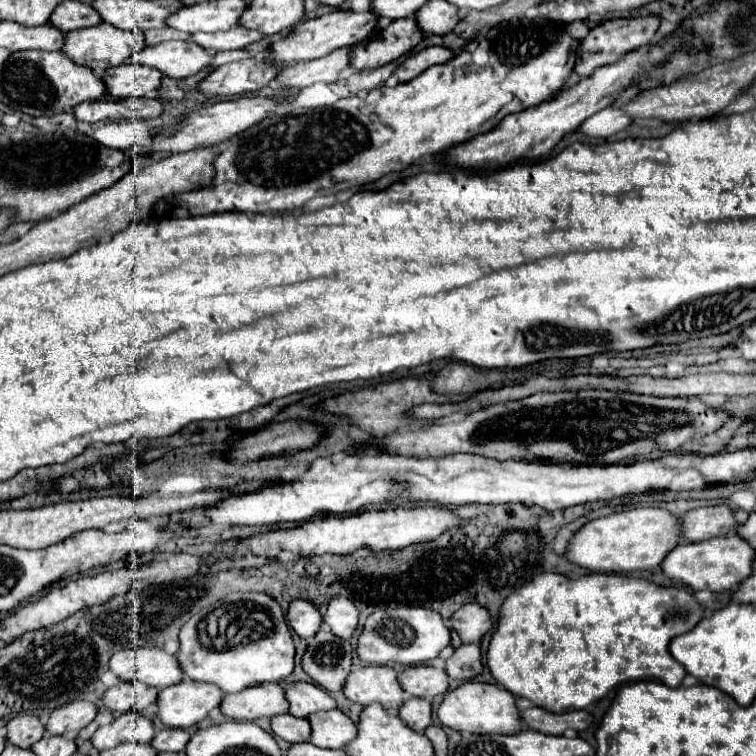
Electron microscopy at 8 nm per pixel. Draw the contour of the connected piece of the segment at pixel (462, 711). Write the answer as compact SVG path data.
M465 682L455 690L447 692L439 710L439 720L443 726L457 730L457 732L471 732L471 734L515 734L521 730L519 710L515 708L515 696L507 690L497 688L495 684L481 684L481 682Z

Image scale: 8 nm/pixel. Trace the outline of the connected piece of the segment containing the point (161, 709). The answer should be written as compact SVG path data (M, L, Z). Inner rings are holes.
M181 680L157 694L157 714L169 728L191 728L203 720L209 710L219 706L223 694L207 682Z

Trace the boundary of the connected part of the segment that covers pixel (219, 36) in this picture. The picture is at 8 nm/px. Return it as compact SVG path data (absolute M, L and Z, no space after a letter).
M235 26L227 32L213 32L213 34L205 34L205 32L197 32L191 36L191 40L199 46L203 46L205 50L211 52L219 52L219 50L237 50L237 48L245 48L251 42L261 40L263 34L255 32L255 30L245 30L241 26Z

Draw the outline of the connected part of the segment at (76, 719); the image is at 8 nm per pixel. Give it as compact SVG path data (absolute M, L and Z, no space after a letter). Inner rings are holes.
M73 700L51 712L45 730L53 736L61 736L65 732L79 732L89 722L93 722L95 714L97 714L95 704L87 700Z

